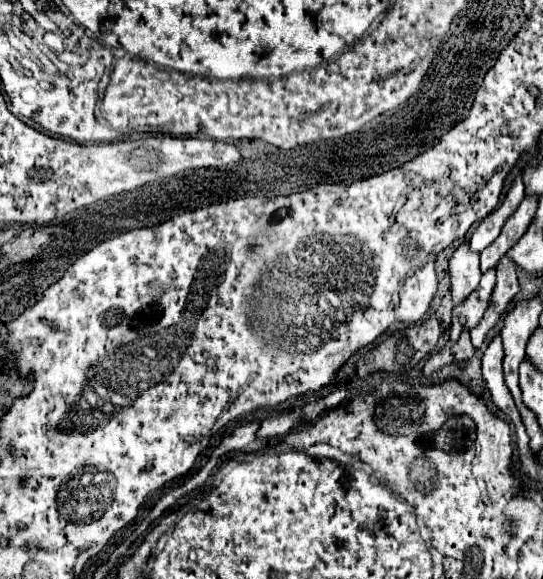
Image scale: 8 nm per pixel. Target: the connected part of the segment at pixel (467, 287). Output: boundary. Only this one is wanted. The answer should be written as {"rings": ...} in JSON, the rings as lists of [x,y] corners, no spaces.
{"rings":[[[460,245],[450,259],[450,277],[452,277],[452,301],[454,305],[464,303],[470,293],[480,285],[480,265],[478,253],[470,253],[468,245]]]}

